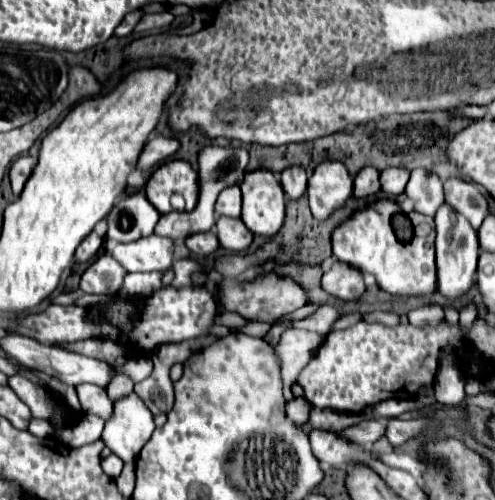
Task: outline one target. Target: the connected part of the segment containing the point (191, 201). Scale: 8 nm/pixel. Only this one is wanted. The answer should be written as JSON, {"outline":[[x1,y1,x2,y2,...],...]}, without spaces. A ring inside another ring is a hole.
{"outline":[[166,161,146,183,146,197,162,215,172,211,170,199,174,193,180,193,186,199,188,213,194,211,200,195,200,179,188,161]]}

